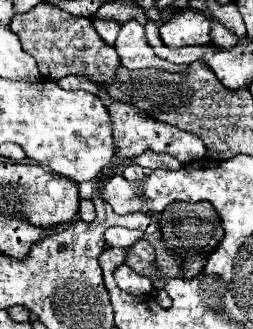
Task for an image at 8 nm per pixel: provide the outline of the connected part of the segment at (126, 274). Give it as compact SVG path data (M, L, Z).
M119 267L115 271L115 279L117 285L133 295L149 295L153 291L153 283L147 277L139 277L135 271L131 271L129 267Z

